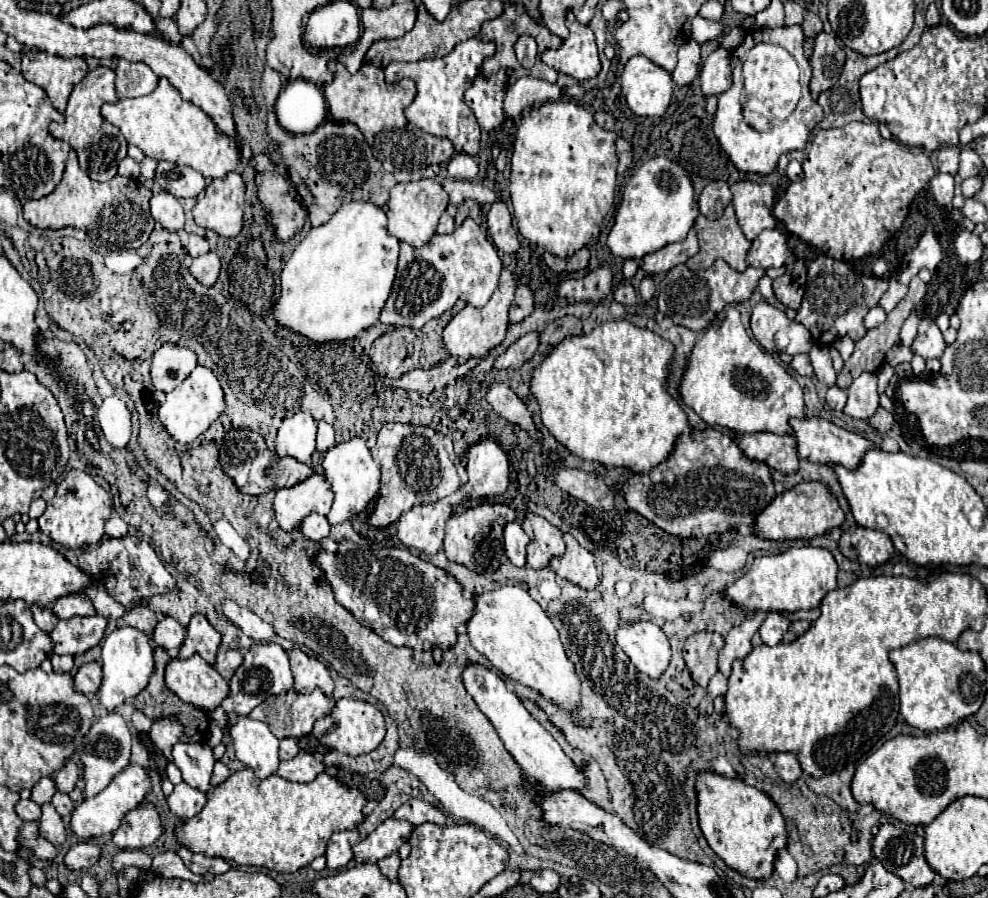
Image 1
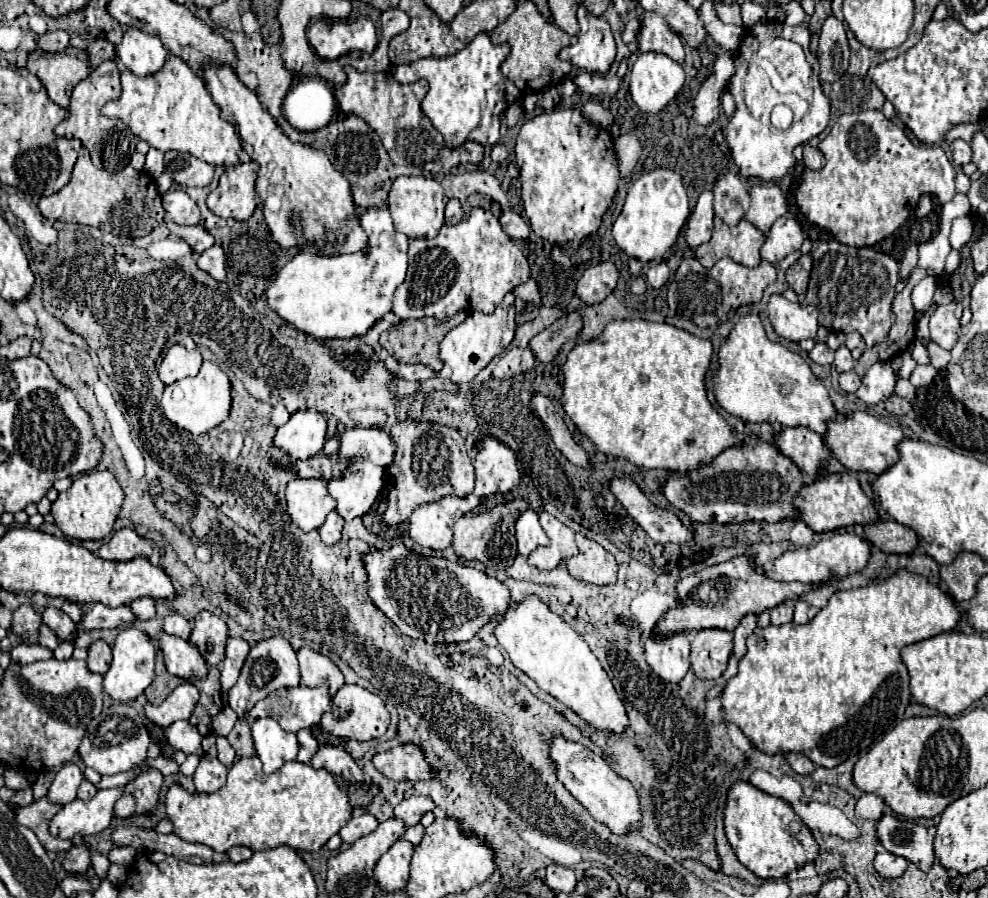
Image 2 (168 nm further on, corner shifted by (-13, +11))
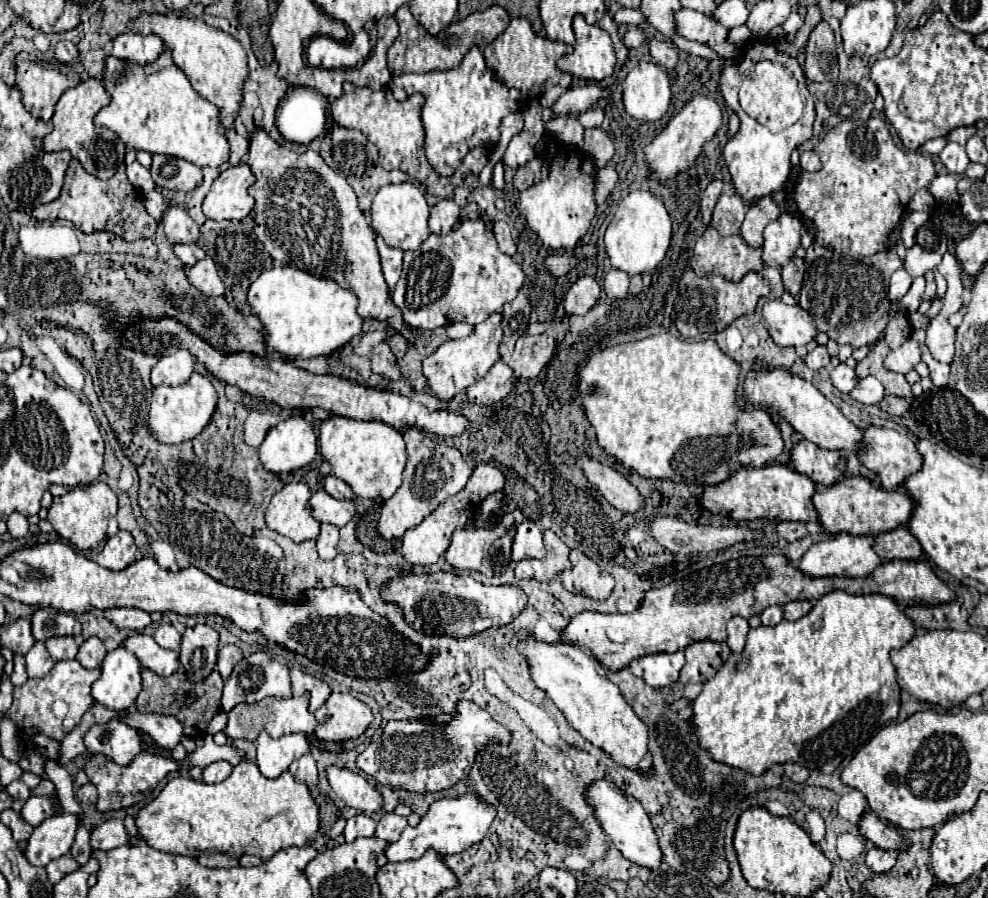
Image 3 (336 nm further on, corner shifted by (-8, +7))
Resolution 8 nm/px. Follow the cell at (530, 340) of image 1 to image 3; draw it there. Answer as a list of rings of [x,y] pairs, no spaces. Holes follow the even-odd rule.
[[[497,361],[483,379],[467,389],[467,399],[475,405],[491,405],[501,401],[511,389],[513,373],[511,369],[507,369],[507,365],[503,365],[503,361]]]

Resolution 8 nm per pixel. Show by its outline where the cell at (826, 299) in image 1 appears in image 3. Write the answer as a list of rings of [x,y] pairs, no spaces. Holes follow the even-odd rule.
[[[813,243],[807,249],[805,265],[807,273],[799,293],[799,305],[811,313],[817,329],[839,345],[873,345],[889,323],[889,279],[893,271],[903,267],[903,259],[895,251],[853,259]]]

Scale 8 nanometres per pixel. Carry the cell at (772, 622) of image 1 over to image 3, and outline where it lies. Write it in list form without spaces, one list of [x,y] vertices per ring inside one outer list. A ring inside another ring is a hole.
[[[773,605],[773,607],[767,607],[763,613],[761,613],[761,623],[763,625],[777,625],[781,623],[783,619],[783,611],[779,605]]]

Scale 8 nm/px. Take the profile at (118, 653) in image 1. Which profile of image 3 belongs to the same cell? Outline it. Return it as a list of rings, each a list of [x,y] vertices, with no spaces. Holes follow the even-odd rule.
[[[117,647],[107,653],[101,665],[101,677],[91,685],[91,697],[107,709],[129,709],[141,689],[141,665],[137,657]]]

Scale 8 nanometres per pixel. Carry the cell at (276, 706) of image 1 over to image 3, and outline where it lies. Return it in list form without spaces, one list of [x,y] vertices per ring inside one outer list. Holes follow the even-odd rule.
[[[307,695],[301,697],[289,697],[289,699],[275,699],[275,697],[265,697],[259,703],[239,703],[227,713],[227,727],[225,735],[229,739],[249,739],[255,741],[261,731],[267,731],[271,737],[281,737],[287,733],[305,733],[311,735],[313,729],[317,727],[317,721],[313,713],[307,709]]]

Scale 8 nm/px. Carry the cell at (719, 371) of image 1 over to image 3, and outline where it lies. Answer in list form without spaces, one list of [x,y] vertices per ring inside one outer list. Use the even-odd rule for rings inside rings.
[[[757,365],[749,373],[743,395],[753,405],[767,405],[777,409],[797,433],[801,433],[807,441],[819,445],[821,449],[849,449],[859,451],[863,447],[863,431],[855,427],[819,389],[815,389],[809,381],[801,377],[791,377],[791,373],[783,373],[783,369],[759,369]]]

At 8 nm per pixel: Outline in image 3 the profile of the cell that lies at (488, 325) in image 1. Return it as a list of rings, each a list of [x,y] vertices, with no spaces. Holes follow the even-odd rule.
[[[491,315],[485,323],[477,325],[475,331],[459,341],[447,341],[443,343],[433,355],[429,355],[423,361],[423,375],[427,377],[427,385],[433,395],[437,395],[441,401],[449,401],[457,393],[463,393],[469,385],[477,383],[481,377],[487,375],[487,371],[493,367],[493,363],[499,359],[499,343],[503,339],[501,331],[501,315]]]

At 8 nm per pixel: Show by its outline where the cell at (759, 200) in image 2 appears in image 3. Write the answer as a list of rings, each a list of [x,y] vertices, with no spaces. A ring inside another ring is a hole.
[[[763,197],[755,205],[747,209],[745,221],[741,225],[741,239],[749,247],[761,247],[763,245],[763,229],[769,221],[775,221],[779,217],[779,207],[773,203],[771,197]]]

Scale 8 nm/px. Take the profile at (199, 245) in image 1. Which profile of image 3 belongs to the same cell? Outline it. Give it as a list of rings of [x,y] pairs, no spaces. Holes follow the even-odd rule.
[[[175,245],[173,249],[185,267],[193,267],[197,261],[205,257],[205,251],[199,245]]]

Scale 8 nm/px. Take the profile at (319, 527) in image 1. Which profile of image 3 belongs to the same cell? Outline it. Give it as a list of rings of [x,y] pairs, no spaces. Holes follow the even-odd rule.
[[[321,525],[321,533],[317,537],[319,557],[331,561],[337,555],[337,543],[339,543],[339,529],[335,525]]]

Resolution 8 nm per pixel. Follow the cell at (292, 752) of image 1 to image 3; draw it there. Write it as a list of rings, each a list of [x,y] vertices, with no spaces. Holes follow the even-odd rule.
[[[307,755],[307,757],[293,761],[289,771],[297,781],[305,781],[309,785],[309,789],[317,787],[317,765],[315,765],[313,755]]]

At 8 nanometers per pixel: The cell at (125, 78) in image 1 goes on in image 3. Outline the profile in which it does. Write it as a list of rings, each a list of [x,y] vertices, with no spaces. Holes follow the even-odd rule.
[[[127,31],[113,39],[113,55],[135,61],[139,65],[153,63],[161,51],[163,51],[163,41],[155,33],[139,35],[139,33]]]

